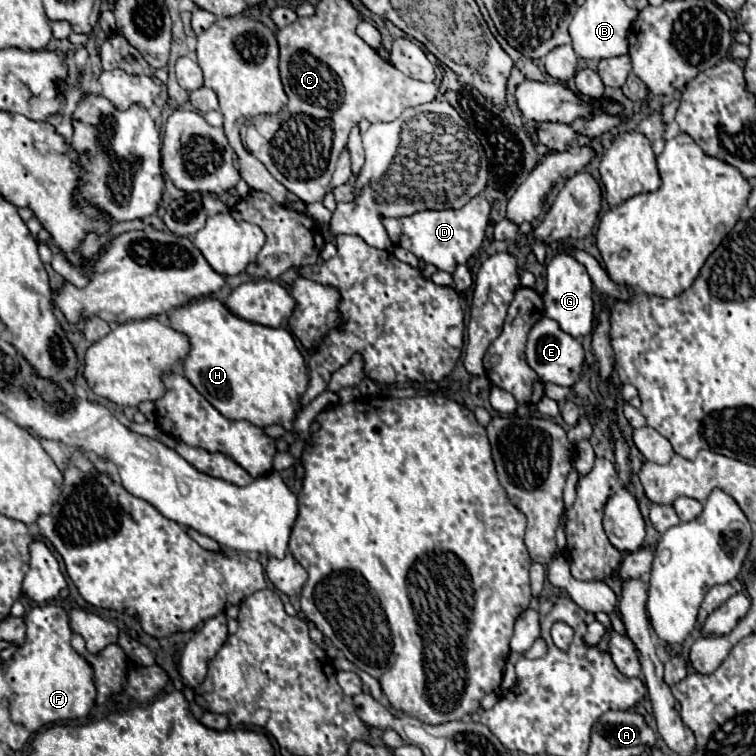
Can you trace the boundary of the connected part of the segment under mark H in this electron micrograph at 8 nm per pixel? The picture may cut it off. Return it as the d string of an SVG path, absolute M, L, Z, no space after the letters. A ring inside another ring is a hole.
M214 298L192 300L190 304L176 308L170 314L170 326L186 332L192 344L192 352L184 362L186 378L196 386L196 390L228 420L246 420L258 428L280 424L288 432L294 430L294 420L298 410L302 410L300 396L308 390L310 374L300 354L292 334L286 328L270 328L262 324L246 322L234 316L222 302Z

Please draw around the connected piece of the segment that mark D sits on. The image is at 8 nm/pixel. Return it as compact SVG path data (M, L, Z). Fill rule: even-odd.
M478 194L460 210L422 210L412 216L384 218L382 224L396 246L410 250L416 258L424 258L426 264L434 264L438 270L454 274L456 266L468 264L482 246L486 226L490 220L490 202Z

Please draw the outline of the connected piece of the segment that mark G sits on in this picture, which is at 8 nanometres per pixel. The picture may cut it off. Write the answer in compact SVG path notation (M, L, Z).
M568 252L556 254L546 266L546 294L544 294L544 314L560 324L560 328L574 336L586 336L594 328L594 284L584 268L574 256Z

